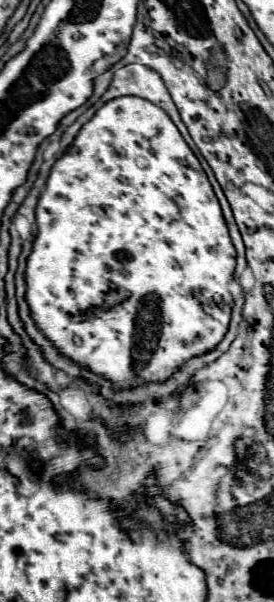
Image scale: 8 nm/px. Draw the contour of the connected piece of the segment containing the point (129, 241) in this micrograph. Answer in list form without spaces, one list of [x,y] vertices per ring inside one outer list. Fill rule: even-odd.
[[[138,96],[114,98],[106,102],[94,114],[94,118],[80,128],[72,146],[66,150],[62,158],[56,160],[56,164],[50,170],[46,188],[40,194],[36,206],[36,226],[38,226],[38,234],[32,244],[32,252],[26,260],[26,302],[30,314],[38,324],[38,328],[44,332],[44,336],[54,344],[54,348],[60,354],[78,362],[82,368],[102,376],[104,380],[112,382],[114,390],[128,390],[146,382],[156,382],[156,384],[166,382],[188,360],[216,348],[224,338],[224,334],[228,332],[230,312],[234,304],[228,286],[230,280],[234,278],[236,250],[232,246],[218,198],[206,178],[206,172],[202,170],[190,146],[180,136],[170,116],[162,108],[154,106],[152,102]]]

